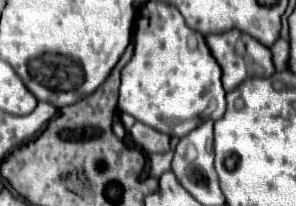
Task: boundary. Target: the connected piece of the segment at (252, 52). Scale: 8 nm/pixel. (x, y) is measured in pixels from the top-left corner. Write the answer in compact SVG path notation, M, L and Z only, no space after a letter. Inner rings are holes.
M229 30L223 34L207 34L205 42L223 70L223 86L227 92L247 78L267 78L275 74L269 48L245 36L245 32Z

